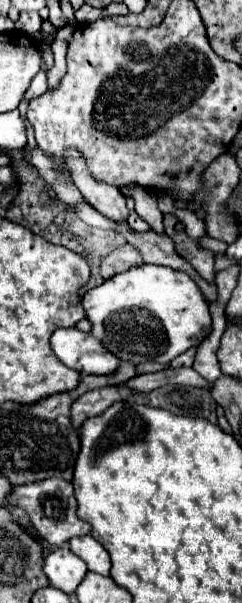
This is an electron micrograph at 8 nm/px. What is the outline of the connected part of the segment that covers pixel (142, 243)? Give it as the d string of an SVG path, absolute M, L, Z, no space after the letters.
M124 229L124 231L120 231L120 233L128 239L128 243L132 243L132 245L144 255L144 261L146 261L146 263L168 265L168 267L172 267L172 269L178 269L178 271L188 273L188 275L196 281L196 285L200 287L200 291L204 293L204 297L206 297L210 303L216 301L216 285L206 283L206 281L192 269L192 265L186 263L186 261L174 251L174 245L172 245L170 237L162 237L162 235L154 233L154 231L132 235L132 233L128 233L128 231Z

